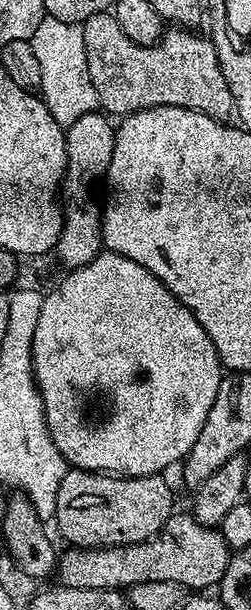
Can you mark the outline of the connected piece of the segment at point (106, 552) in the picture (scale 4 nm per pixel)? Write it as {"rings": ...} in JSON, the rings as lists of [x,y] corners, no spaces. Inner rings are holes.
{"rings":[[[172,513],[159,533],[137,544],[101,546],[98,548],[67,548],[57,558],[57,578],[69,588],[118,590],[149,580],[165,580],[181,584],[191,592],[207,592],[218,587],[225,576],[233,551],[214,526],[206,526],[194,514]]]}

